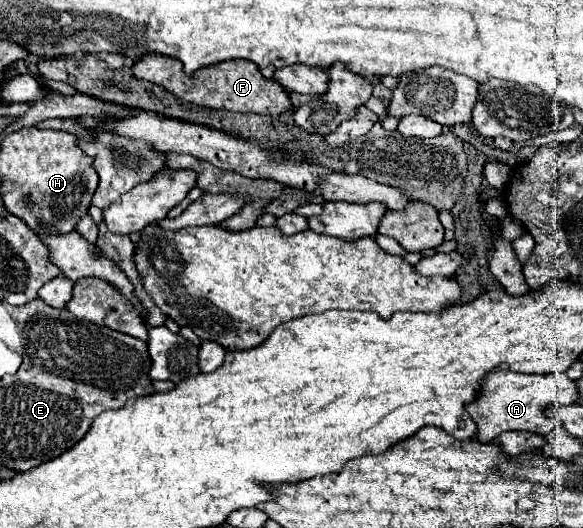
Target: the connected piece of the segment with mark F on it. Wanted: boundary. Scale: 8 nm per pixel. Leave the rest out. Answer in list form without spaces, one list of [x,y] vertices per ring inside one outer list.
[[[149,52],[141,56],[133,64],[133,74],[141,80],[149,80],[153,84],[163,86],[171,94],[175,94],[181,100],[193,102],[197,106],[207,106],[215,110],[229,110],[229,112],[255,112],[255,114],[269,114],[269,116],[279,116],[291,108],[291,100],[277,84],[275,80],[265,80],[257,68],[257,64],[247,62],[247,60],[227,60],[219,62],[215,66],[207,66],[197,70],[195,74],[185,74],[183,66],[177,58],[163,56]]]

